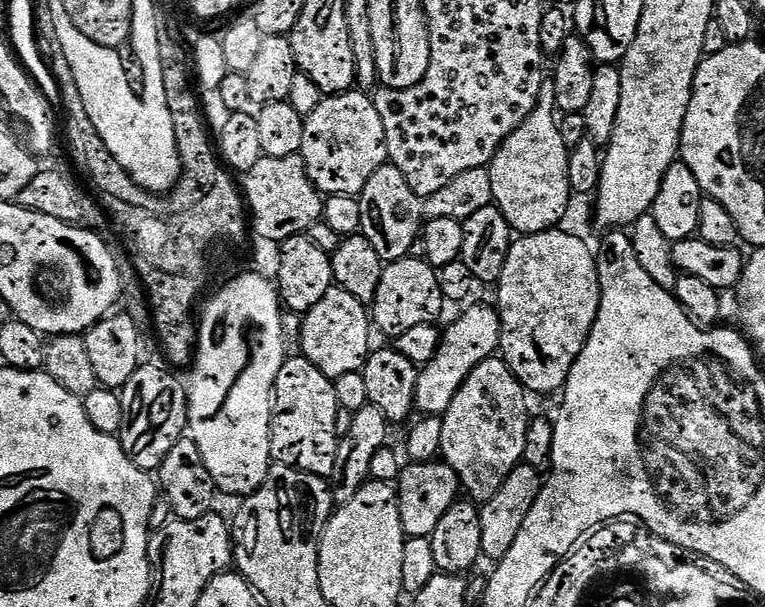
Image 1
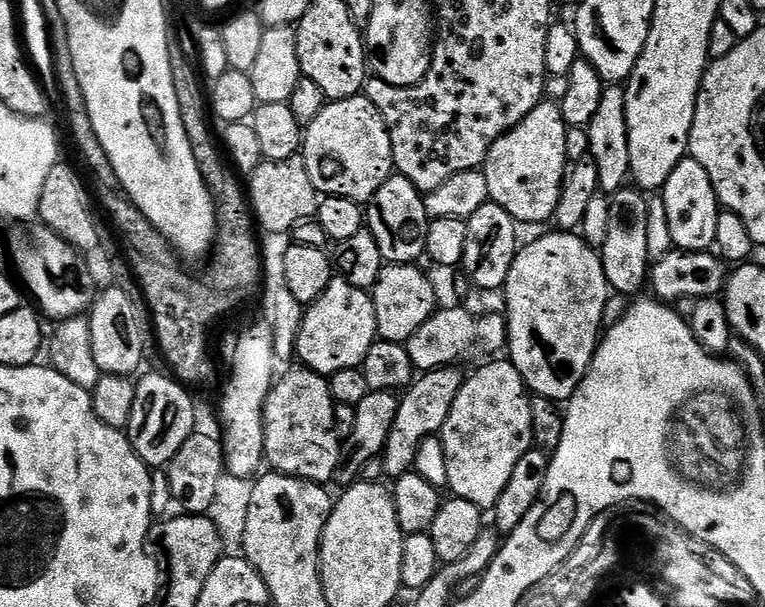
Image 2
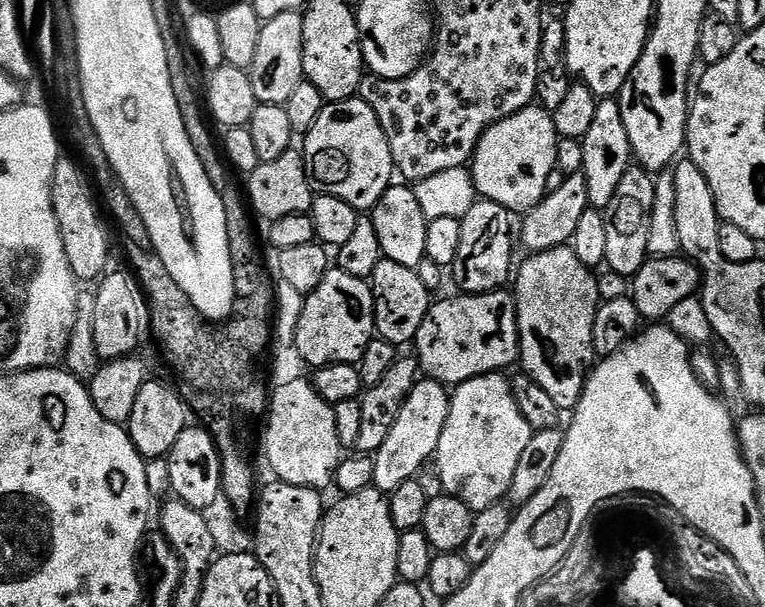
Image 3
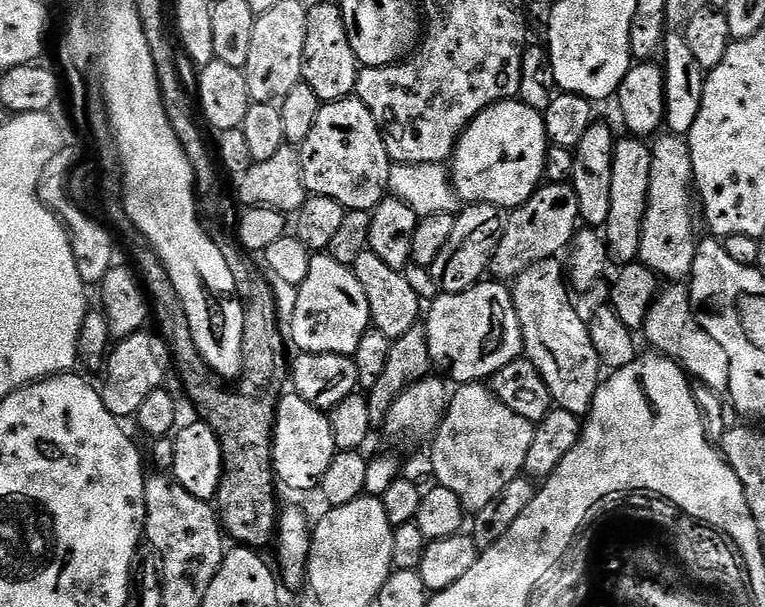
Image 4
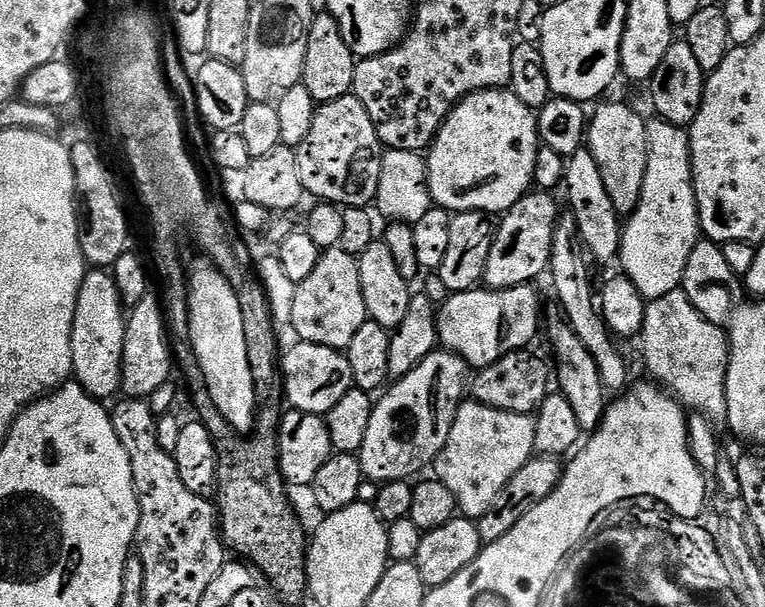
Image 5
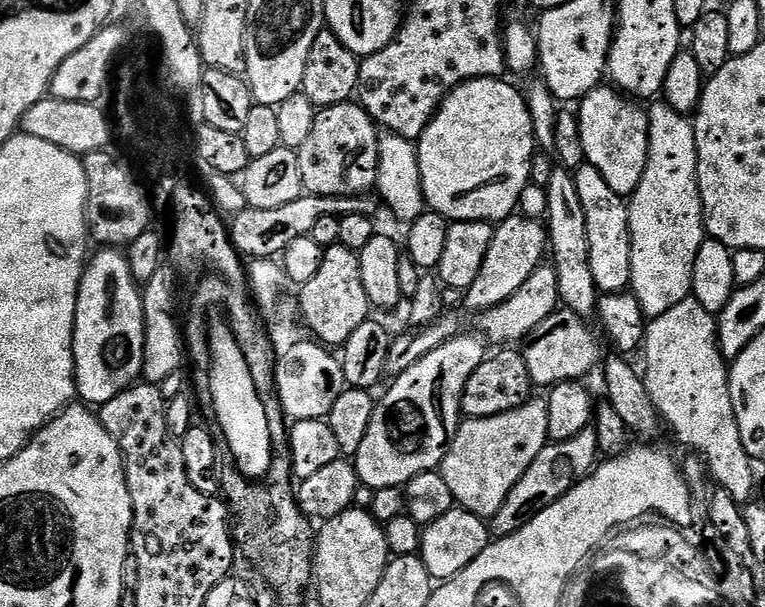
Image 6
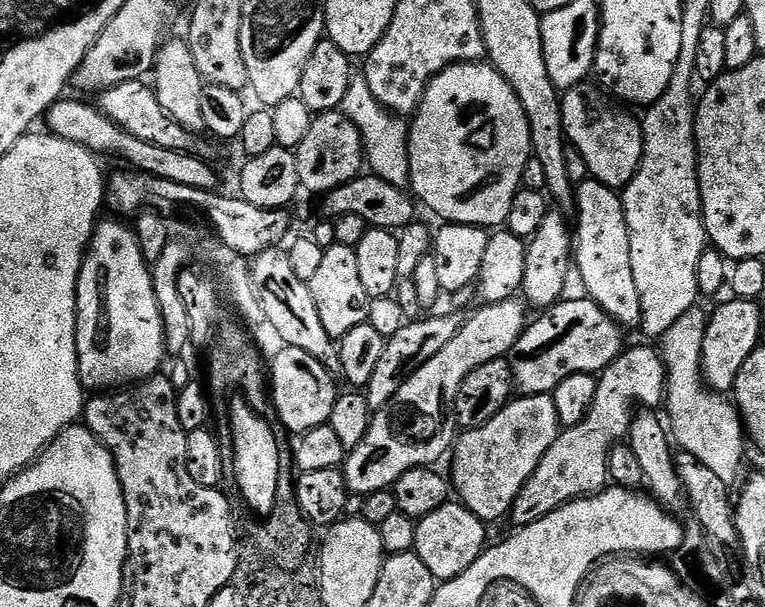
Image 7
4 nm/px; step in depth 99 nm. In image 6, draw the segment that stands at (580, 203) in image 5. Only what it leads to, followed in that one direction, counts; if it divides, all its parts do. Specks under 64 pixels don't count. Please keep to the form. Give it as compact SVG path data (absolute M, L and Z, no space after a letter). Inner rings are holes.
M587 162L575 169L578 199L582 201L582 214L586 214L586 238L590 238L590 271L594 273L597 289L604 294L615 294L625 291L632 283L632 243L628 229L628 206L625 197L614 194L610 186L606 186L606 178L598 174L598 170Z

